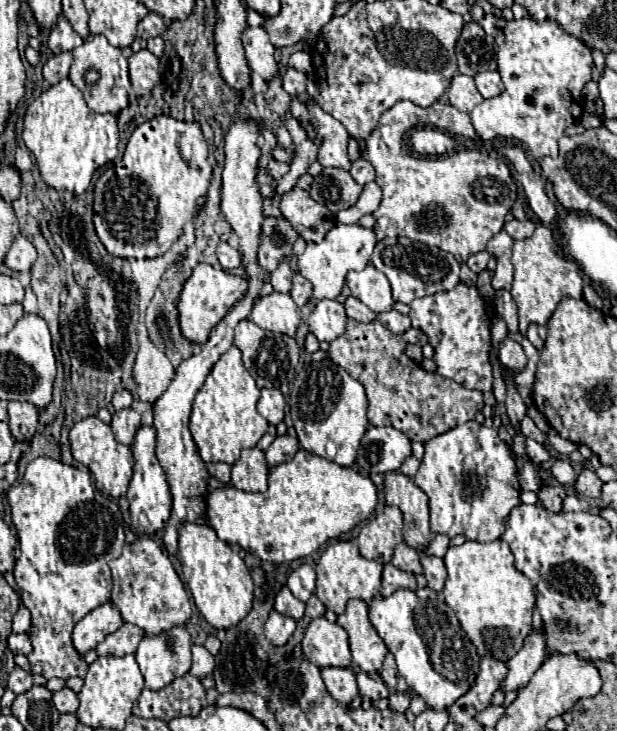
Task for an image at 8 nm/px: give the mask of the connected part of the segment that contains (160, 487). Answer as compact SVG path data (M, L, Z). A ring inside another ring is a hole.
M140 427L134 443L132 443L132 455L134 455L134 475L130 479L128 485L128 493L126 499L130 503L130 513L132 513L132 523L137 530L145 535L154 535L156 531L160 531L172 511L172 495L170 495L170 487L166 483L164 471L156 459L156 429L154 427ZM140 513L146 513L146 520L141 521Z

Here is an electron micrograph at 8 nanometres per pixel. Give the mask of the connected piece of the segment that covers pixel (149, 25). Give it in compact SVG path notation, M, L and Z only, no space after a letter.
M148 13L140 23L138 23L138 37L142 39L152 39L152 37L158 37L166 31L166 23L160 15L156 13Z

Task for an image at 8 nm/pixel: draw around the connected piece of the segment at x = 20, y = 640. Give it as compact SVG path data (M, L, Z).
M12 633L8 637L8 649L12 653L24 653L24 655L28 655L32 651L32 645L28 641L28 635L16 635L16 633Z

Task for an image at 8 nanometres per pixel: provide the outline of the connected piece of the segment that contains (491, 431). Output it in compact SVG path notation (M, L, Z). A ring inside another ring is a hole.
M468 421L456 429L450 429L426 445L426 453L422 457L420 469L414 477L414 483L428 495L430 499L430 531L448 535L450 539L456 535L464 535L466 539L490 543L502 537L510 511L520 505L520 483L518 483L518 467L510 455L510 449L504 441L498 439L496 427L484 427L476 421Z

